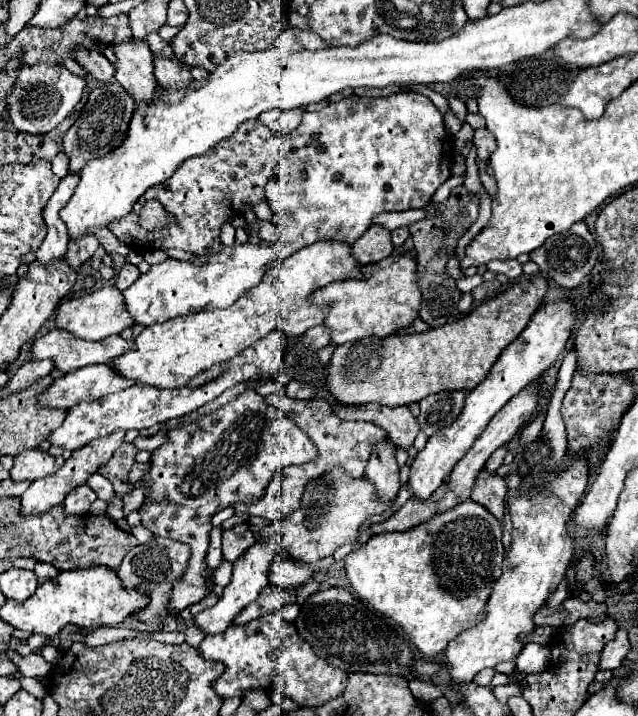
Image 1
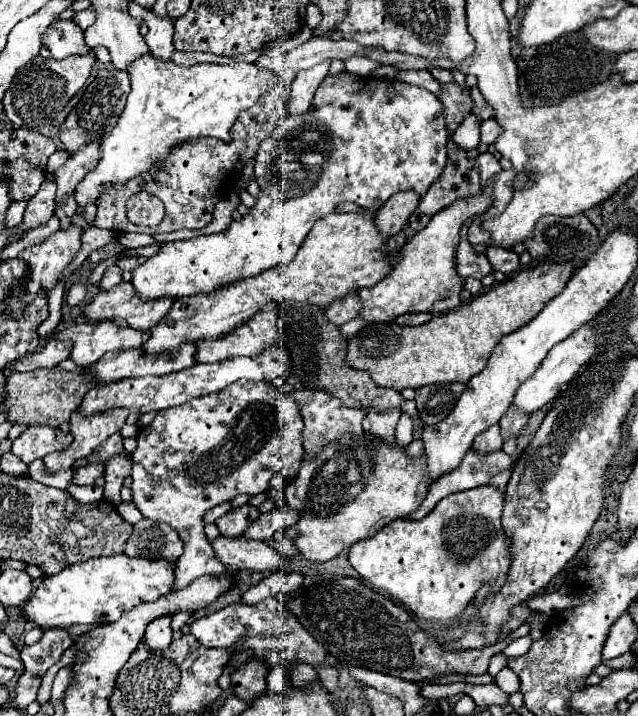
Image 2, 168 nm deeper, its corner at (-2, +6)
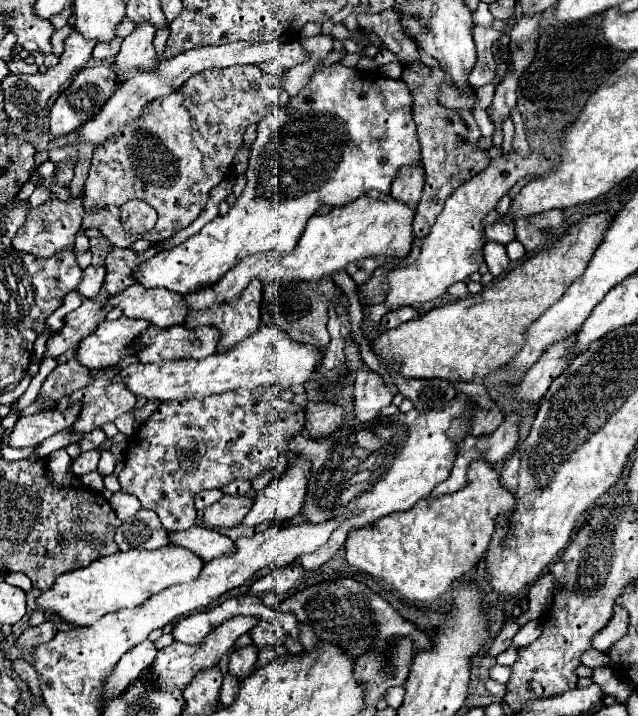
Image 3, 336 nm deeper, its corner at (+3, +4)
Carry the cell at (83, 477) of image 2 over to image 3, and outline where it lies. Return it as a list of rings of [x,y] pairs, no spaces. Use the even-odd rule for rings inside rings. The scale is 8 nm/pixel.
[[[89,450],[89,452],[81,452],[75,460],[73,460],[73,474],[75,476],[83,476],[87,472],[97,470],[97,462],[99,462],[99,450]]]

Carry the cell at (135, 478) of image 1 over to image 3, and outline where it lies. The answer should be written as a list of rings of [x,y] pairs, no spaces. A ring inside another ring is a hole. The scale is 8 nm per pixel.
[[[103,450],[103,452],[101,452],[101,460],[99,460],[99,468],[97,468],[97,470],[99,470],[103,476],[107,476],[107,474],[113,472],[113,468],[115,468],[115,460],[113,460],[111,452],[109,452],[109,450]]]

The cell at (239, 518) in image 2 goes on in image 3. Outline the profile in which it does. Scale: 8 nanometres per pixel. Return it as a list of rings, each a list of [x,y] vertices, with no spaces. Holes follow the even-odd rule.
[[[229,496],[223,498],[203,510],[203,520],[209,526],[237,526],[241,524],[243,516],[249,512],[253,500],[249,496]]]

